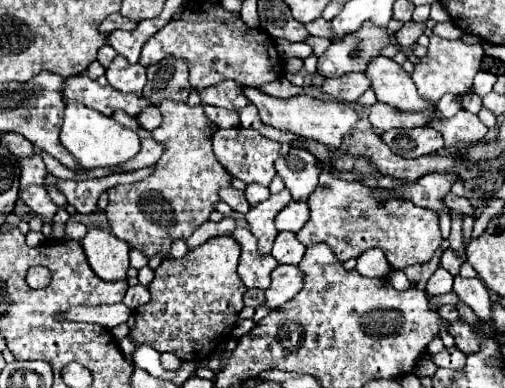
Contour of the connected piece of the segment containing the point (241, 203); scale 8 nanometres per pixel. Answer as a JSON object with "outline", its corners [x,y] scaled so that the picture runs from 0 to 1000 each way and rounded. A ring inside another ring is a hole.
{"outline":[[[461,479],[438,485],[438,515],[450,521],[450,526],[457,531],[457,541],[465,541],[465,546],[489,552],[489,541],[493,541],[493,521],[485,515],[481,495],[477,495],[477,490],[465,490]]]}

